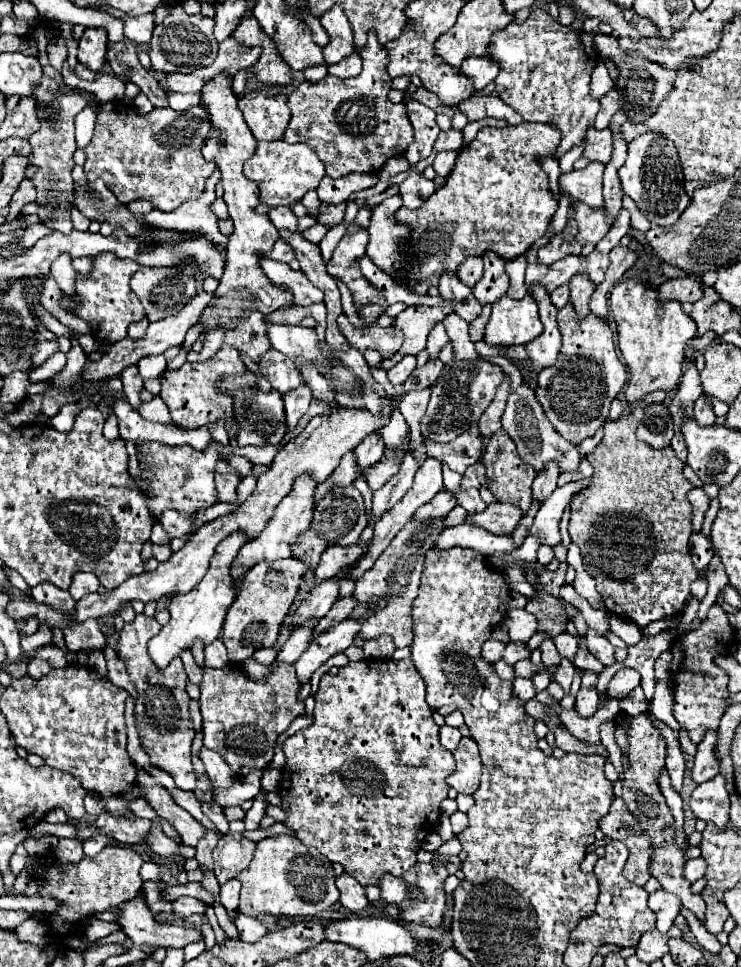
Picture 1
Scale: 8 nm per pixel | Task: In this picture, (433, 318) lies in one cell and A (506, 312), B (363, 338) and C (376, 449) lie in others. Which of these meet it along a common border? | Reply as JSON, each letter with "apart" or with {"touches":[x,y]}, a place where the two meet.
{"A":"apart","B":{"touches":[402,341]},"C":"apart"}

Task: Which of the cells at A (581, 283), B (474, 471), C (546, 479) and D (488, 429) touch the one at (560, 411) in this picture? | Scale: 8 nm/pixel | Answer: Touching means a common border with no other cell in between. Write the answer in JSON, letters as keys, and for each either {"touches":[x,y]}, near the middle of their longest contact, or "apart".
{"A":{"touches":[576,311]},"B":"apart","C":"apart","D":"apart"}

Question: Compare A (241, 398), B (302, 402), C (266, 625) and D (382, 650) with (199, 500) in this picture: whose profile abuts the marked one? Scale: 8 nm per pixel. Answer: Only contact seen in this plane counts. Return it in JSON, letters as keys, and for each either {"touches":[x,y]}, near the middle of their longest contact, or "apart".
{"A":{"touches":[265,444]},"B":{"touches":[303,415]},"C":"apart","D":"apart"}

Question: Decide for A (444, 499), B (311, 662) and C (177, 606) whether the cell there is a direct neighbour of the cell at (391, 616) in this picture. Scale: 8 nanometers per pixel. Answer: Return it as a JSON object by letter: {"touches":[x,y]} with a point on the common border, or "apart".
{"A":{"touches":[427,521]},"B":{"touches":[360,620]},"C":"apart"}

